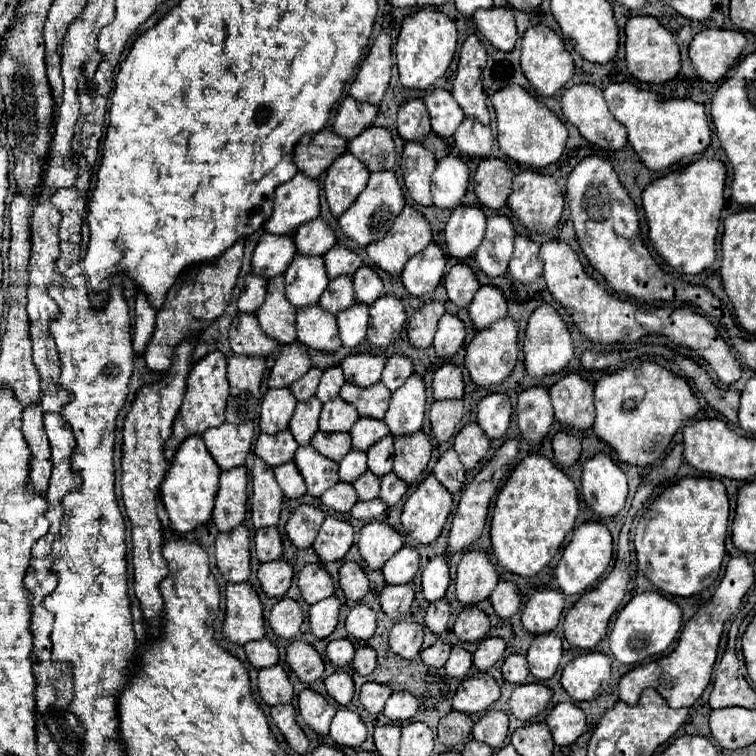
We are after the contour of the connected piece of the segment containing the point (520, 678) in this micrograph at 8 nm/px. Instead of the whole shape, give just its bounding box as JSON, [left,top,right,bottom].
[502,655,528,685]

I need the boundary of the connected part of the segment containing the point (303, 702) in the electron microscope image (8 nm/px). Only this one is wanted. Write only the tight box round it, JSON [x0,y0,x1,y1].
[298,689,336,735]

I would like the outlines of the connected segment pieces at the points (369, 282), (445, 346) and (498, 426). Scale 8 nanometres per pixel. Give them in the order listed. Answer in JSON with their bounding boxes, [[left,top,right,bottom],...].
[[352,267,384,305],[434,313,466,359],[476,393,512,441]]

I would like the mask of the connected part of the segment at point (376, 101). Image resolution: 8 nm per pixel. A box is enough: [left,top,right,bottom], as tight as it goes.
[350,35,392,107]

